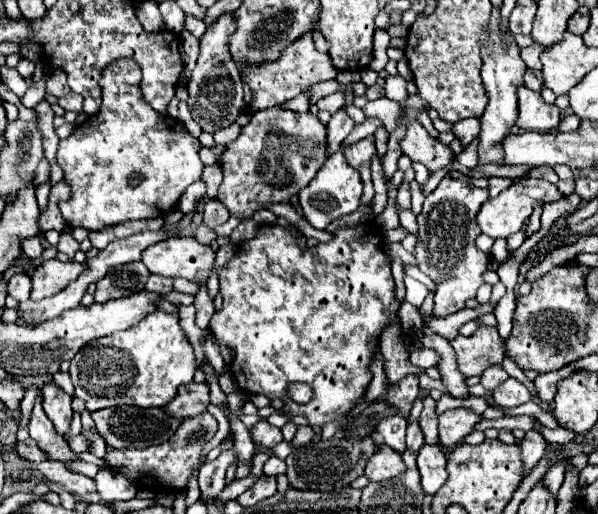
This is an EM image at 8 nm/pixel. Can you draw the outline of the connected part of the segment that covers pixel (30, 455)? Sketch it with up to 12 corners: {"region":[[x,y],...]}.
{"region":[[34,439],[16,443],[18,455],[36,461],[48,459],[48,453]]}

